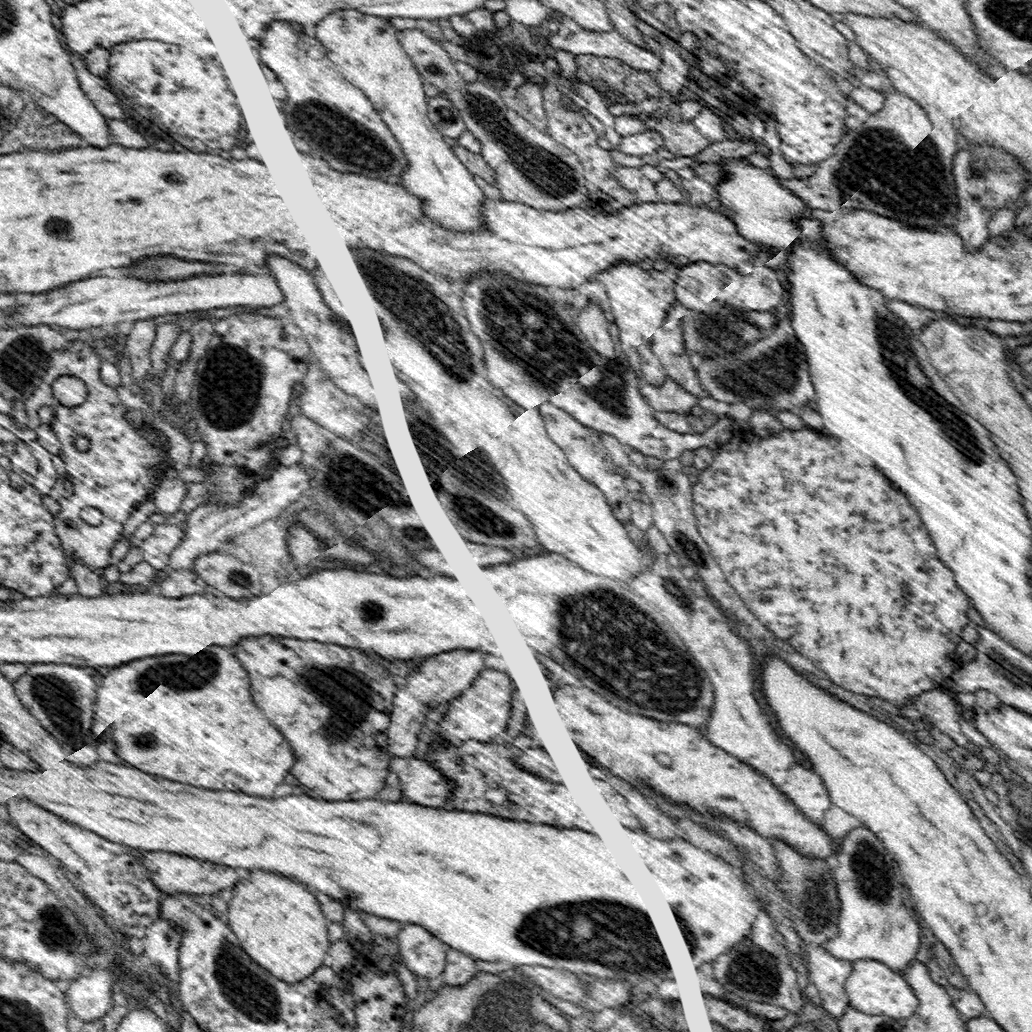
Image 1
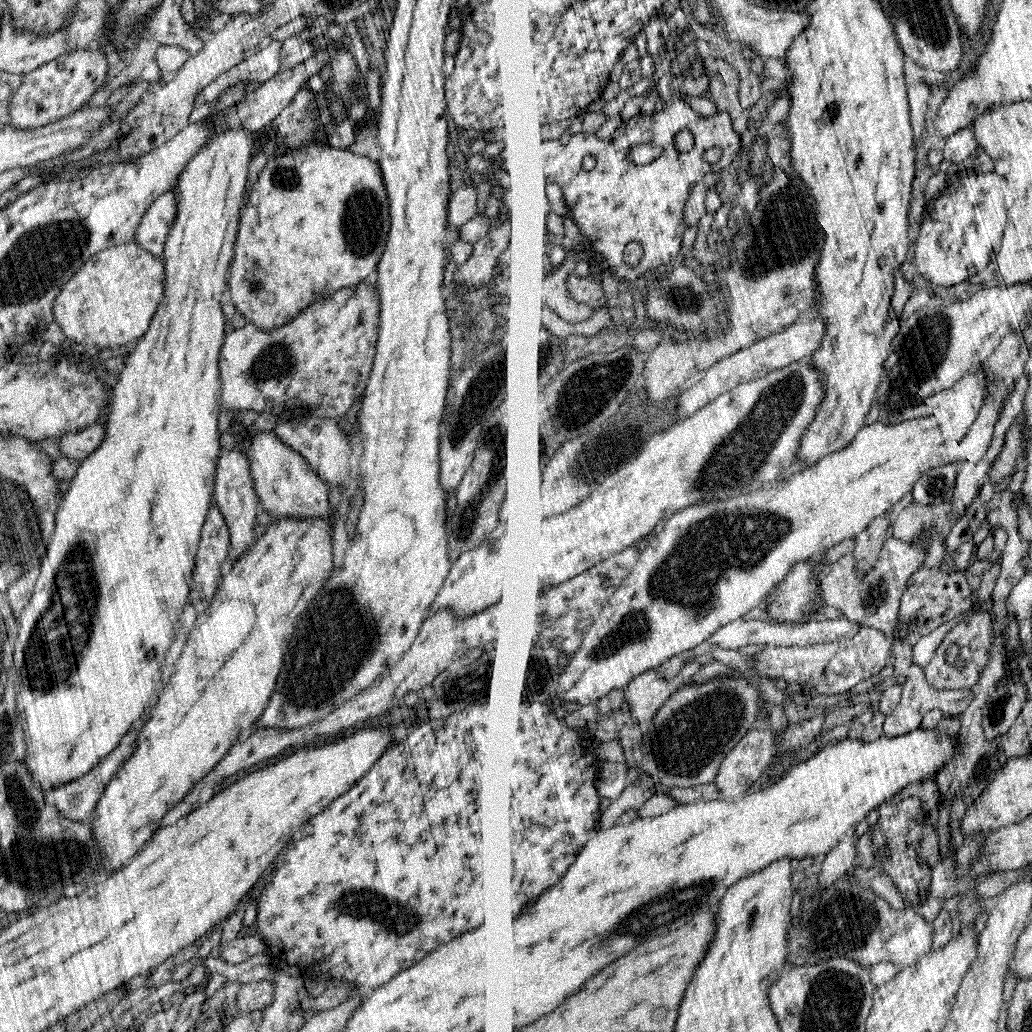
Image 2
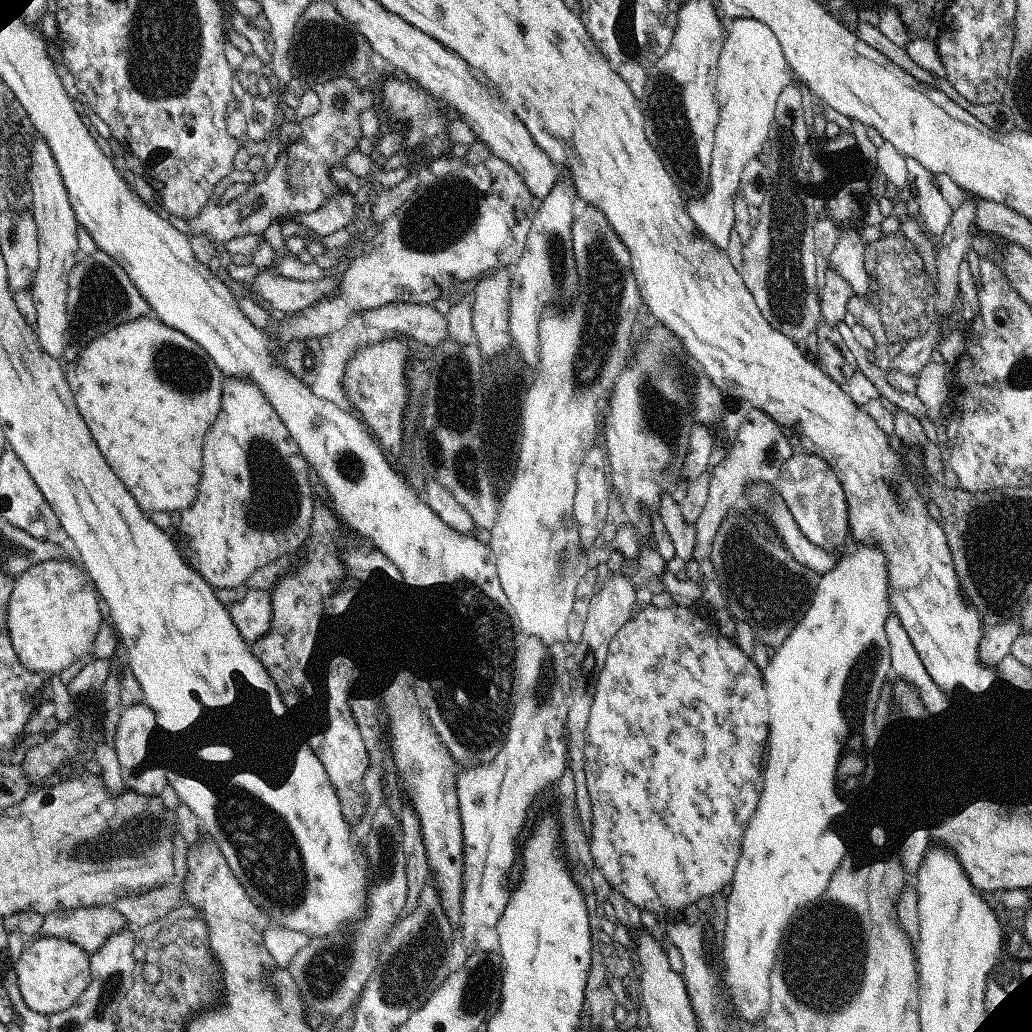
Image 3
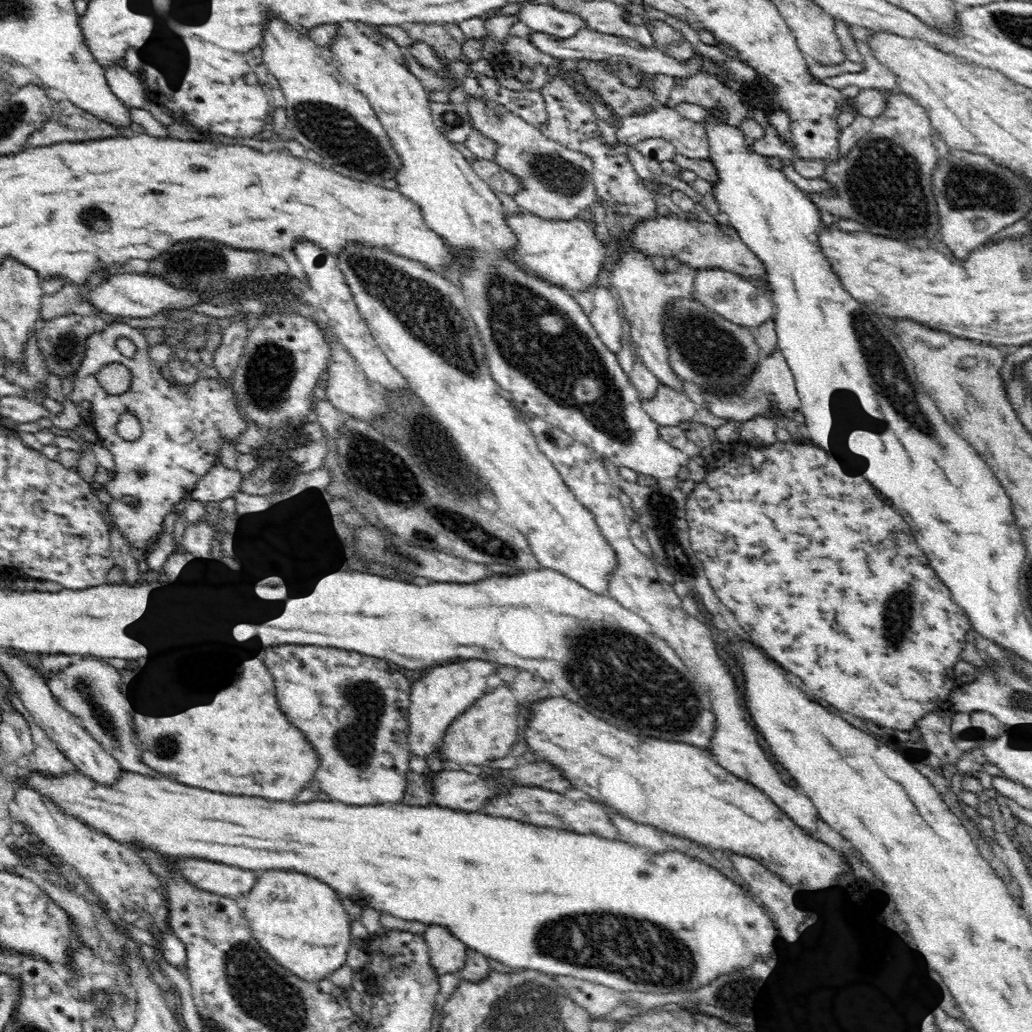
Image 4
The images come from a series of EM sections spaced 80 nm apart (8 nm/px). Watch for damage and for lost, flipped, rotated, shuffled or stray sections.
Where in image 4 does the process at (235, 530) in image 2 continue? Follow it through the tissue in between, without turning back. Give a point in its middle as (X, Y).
(469, 792)

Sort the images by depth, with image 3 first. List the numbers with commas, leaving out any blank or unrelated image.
3, 1, 4, 2

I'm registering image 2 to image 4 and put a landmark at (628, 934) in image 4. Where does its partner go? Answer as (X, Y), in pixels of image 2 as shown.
(88, 615)

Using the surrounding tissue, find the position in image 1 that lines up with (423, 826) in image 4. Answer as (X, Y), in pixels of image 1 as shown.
(414, 829)

